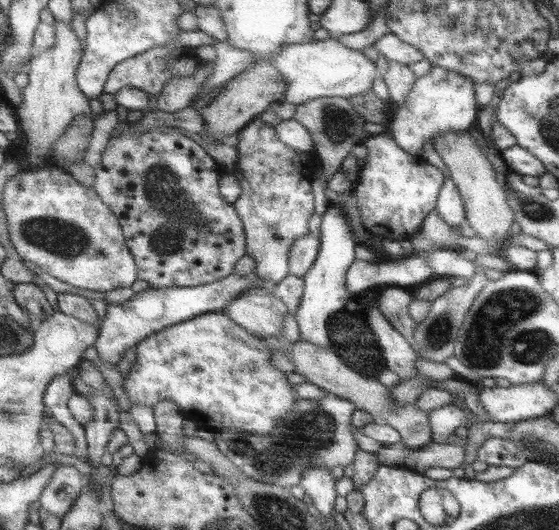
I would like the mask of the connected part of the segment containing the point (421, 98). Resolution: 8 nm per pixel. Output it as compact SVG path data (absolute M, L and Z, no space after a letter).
M434 66L427 76L417 78L413 92L409 92L407 102L398 106L390 118L390 133L401 149L419 155L427 143L435 144L435 139L443 133L465 133L477 124L477 116L482 108L477 103L477 85L465 74Z

